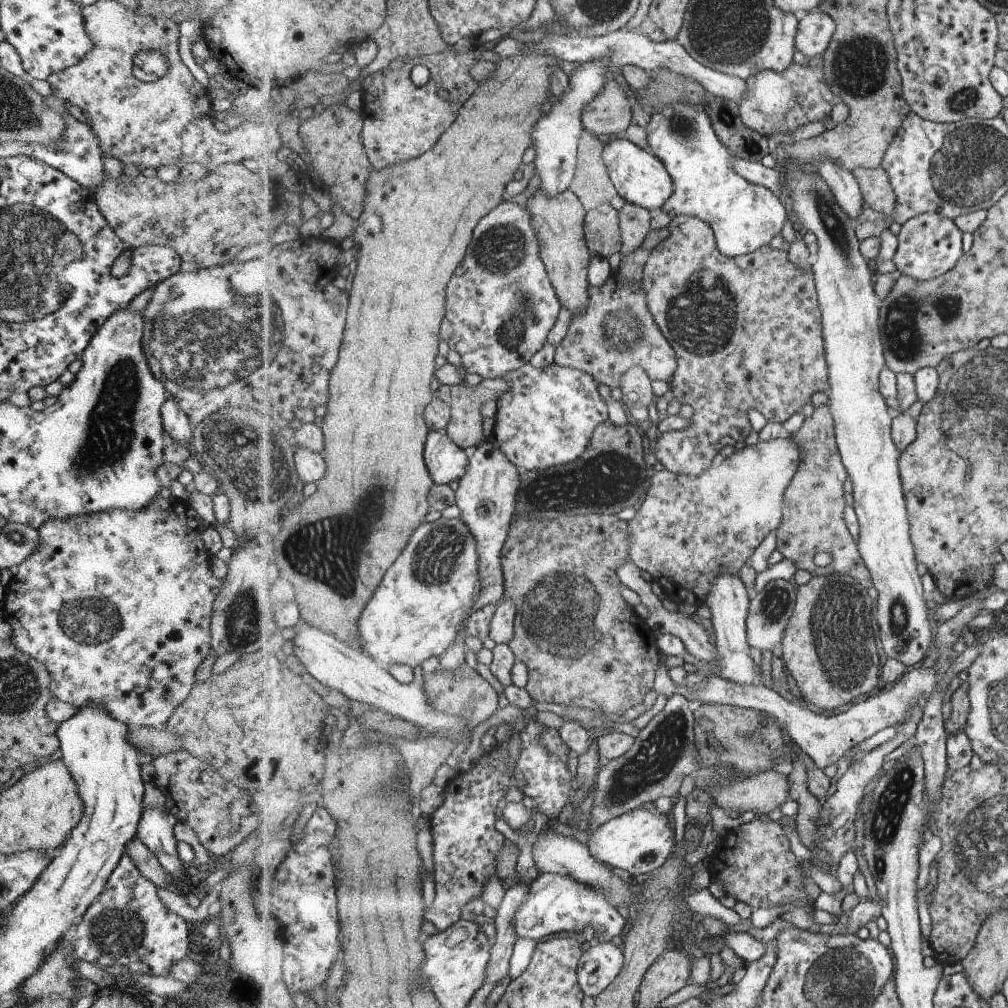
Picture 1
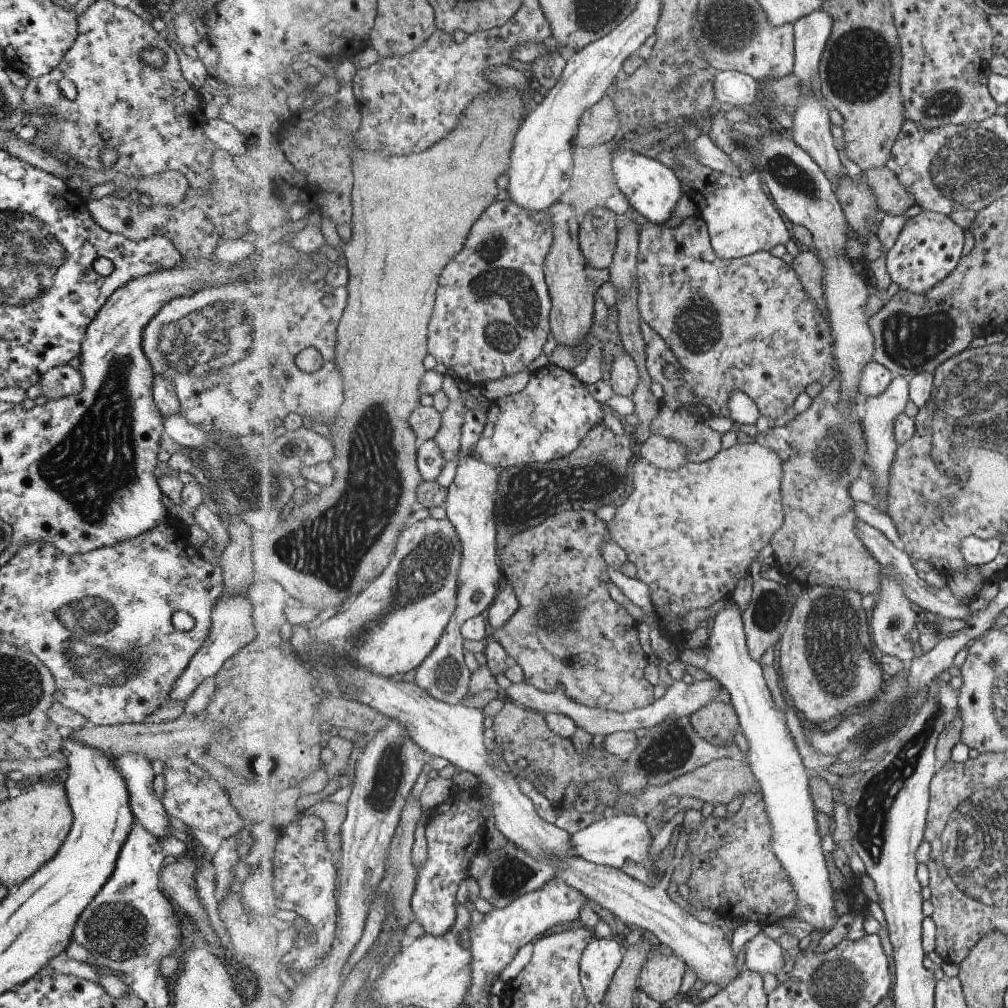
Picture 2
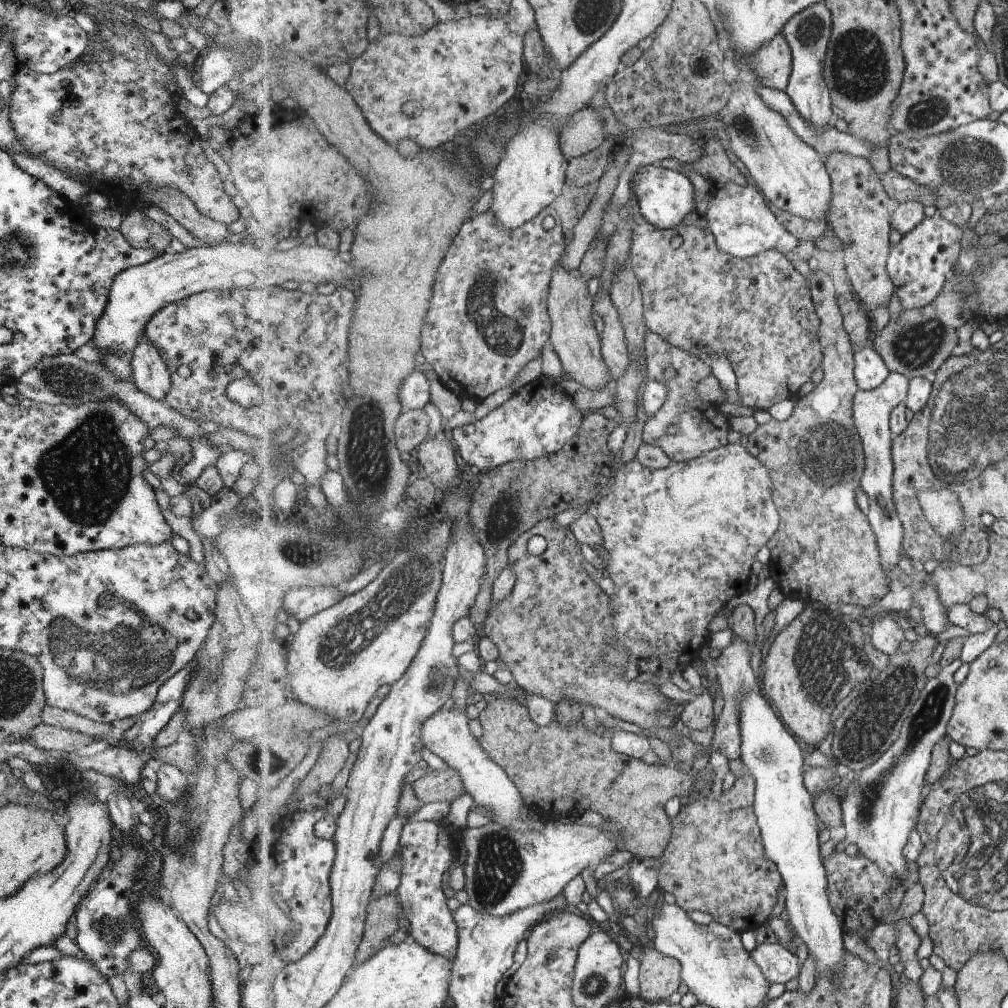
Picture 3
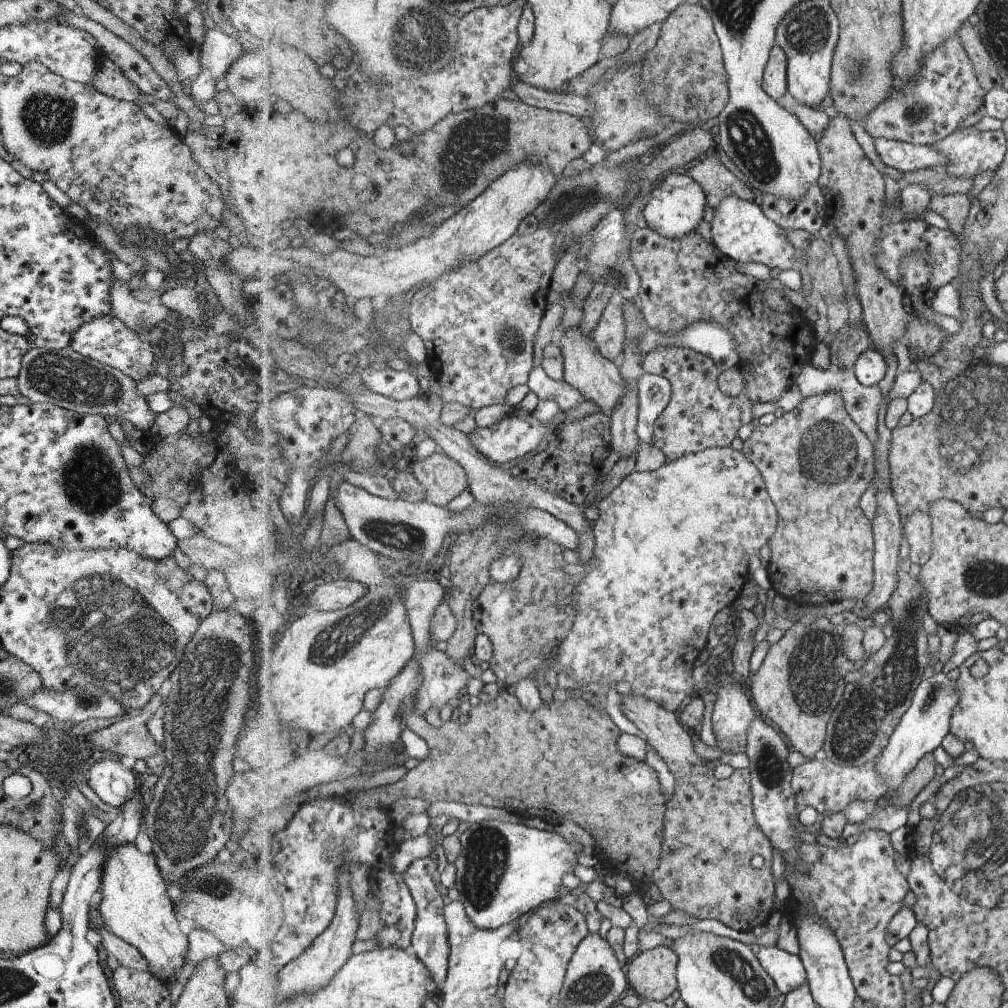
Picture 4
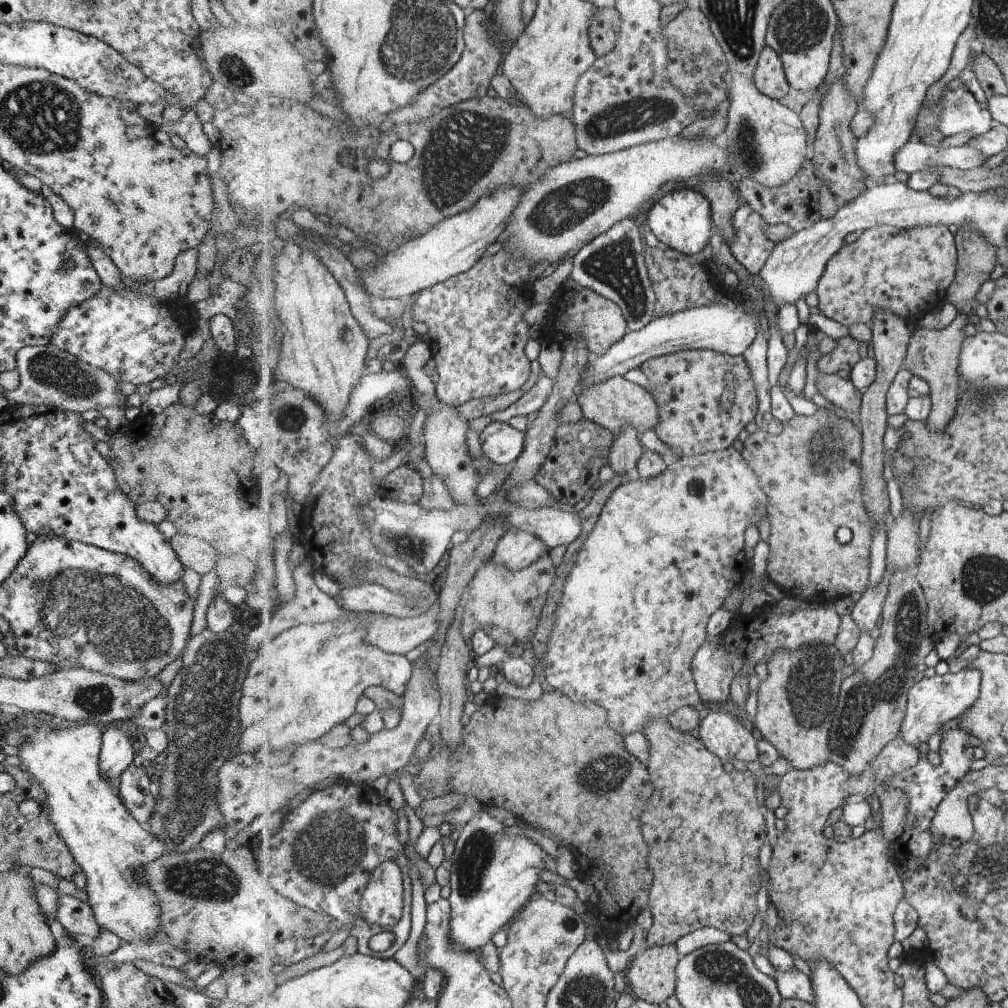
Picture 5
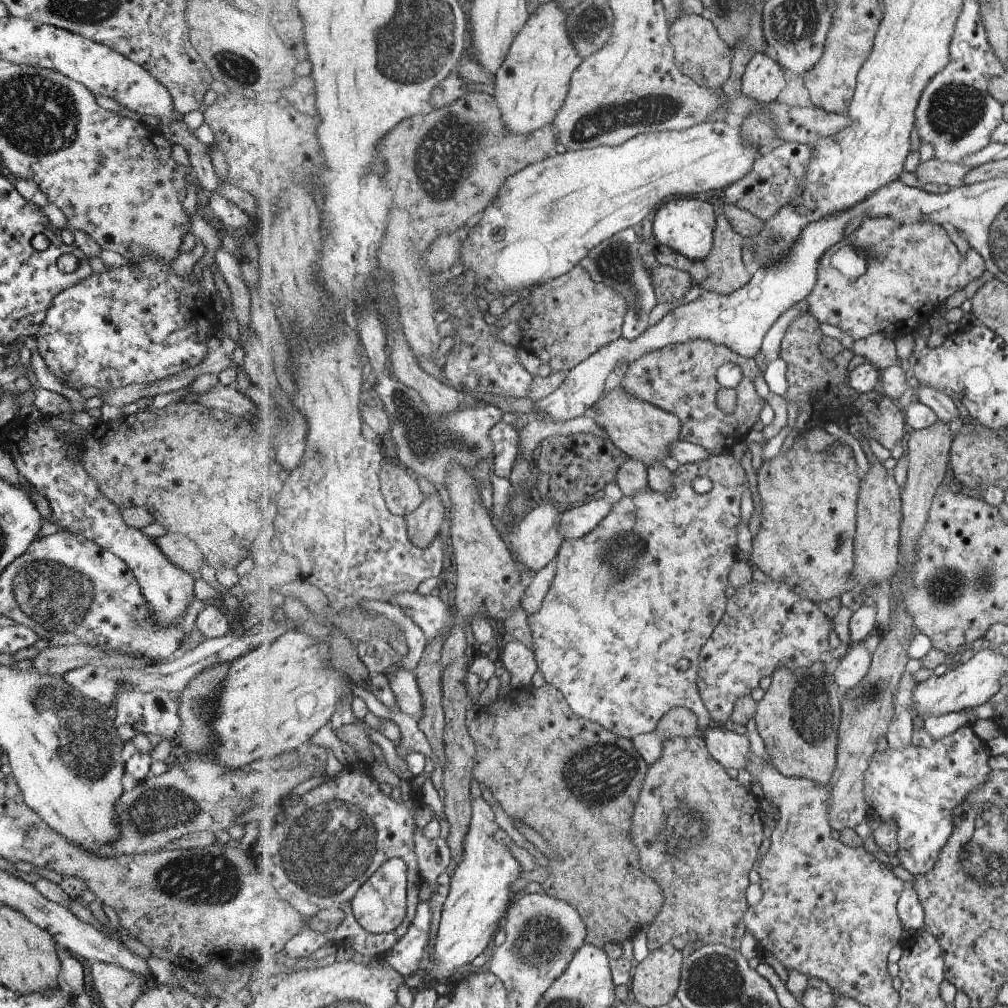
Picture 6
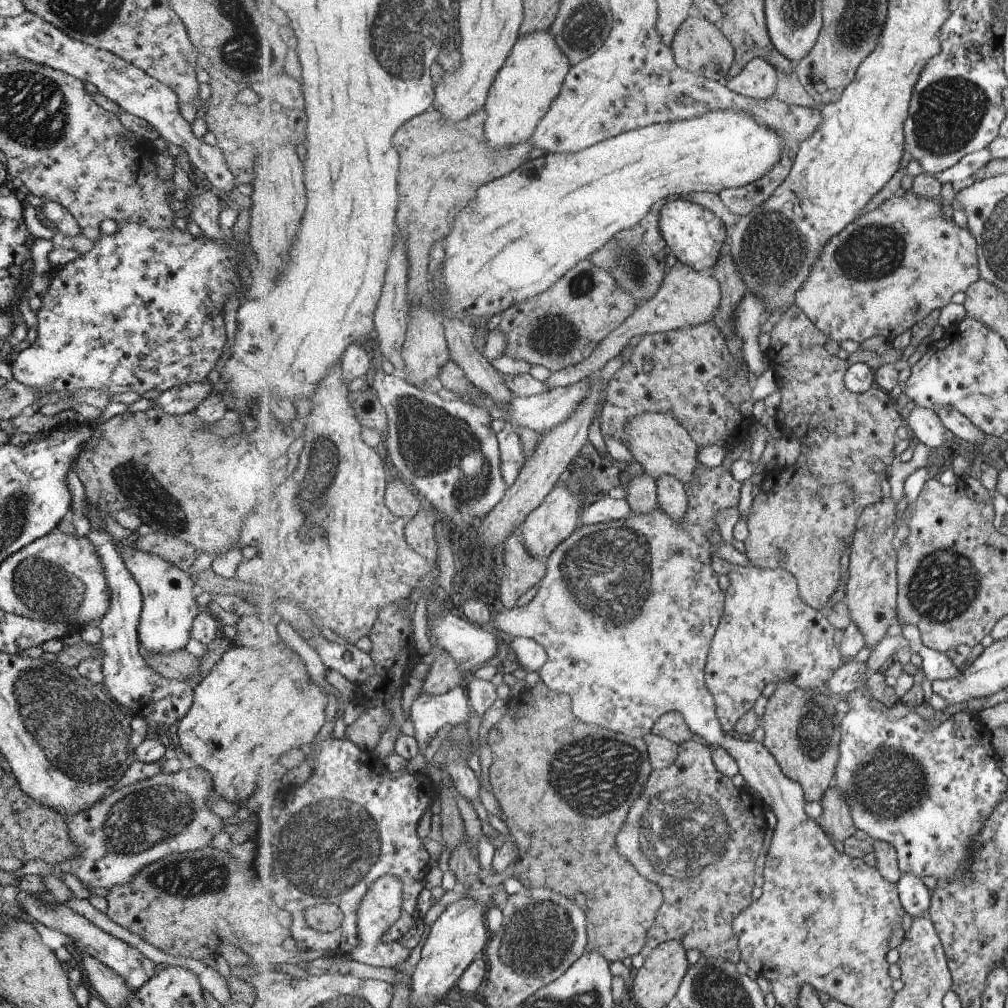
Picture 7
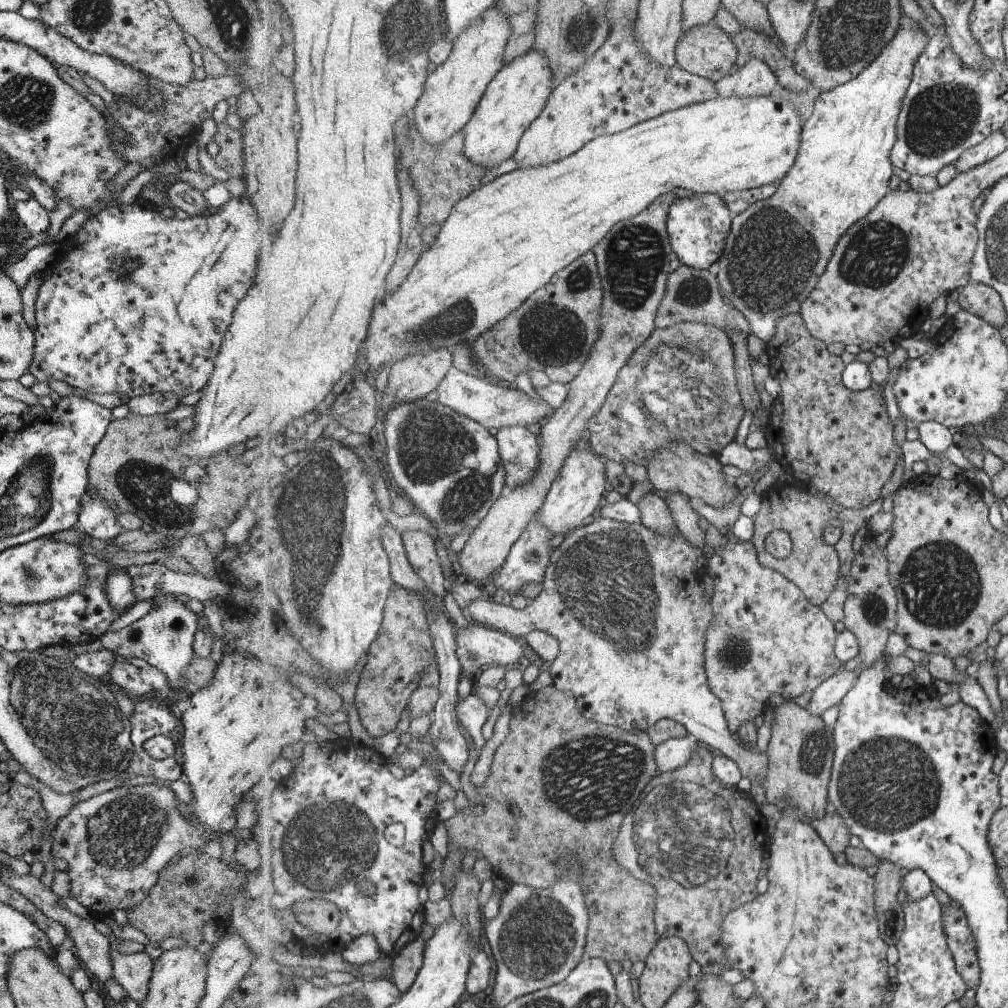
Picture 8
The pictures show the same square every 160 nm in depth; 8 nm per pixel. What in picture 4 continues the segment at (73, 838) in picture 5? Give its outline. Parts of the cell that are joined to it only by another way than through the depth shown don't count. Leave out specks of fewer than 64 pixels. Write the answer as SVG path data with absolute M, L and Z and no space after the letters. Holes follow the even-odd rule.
M133 843L108 851L100 887L102 898L96 908L100 912L104 928L128 945L134 946L141 956L146 958L149 973L163 984L170 987L176 981L180 981L180 979L176 980L174 976L175 972L179 972L184 964L183 960L187 954L187 935L183 934L177 925L176 914L166 892L167 884L151 856L141 854Z

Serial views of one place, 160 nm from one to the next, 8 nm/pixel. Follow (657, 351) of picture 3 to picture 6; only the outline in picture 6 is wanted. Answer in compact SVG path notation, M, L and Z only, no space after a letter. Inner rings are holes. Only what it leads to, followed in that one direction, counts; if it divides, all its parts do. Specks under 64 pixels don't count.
M703 339L650 352L630 364L621 375L623 380L620 386L628 393L675 414L681 420L679 440L702 446L711 455L729 453L737 442L744 440L749 430L757 424L766 403L757 392L756 380L760 372L755 358L741 356L728 346ZM727 363L739 365L743 369L743 382L735 389L737 405L731 414L725 414L717 406L717 394L721 390L717 371Z

